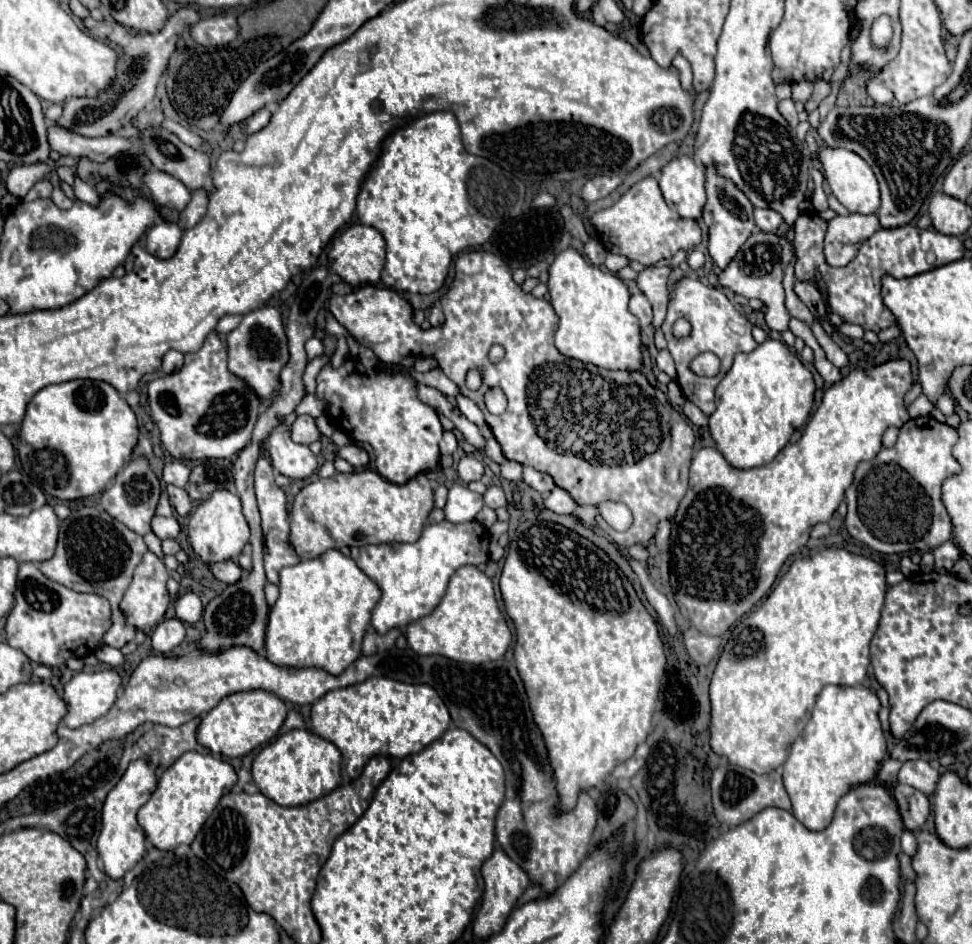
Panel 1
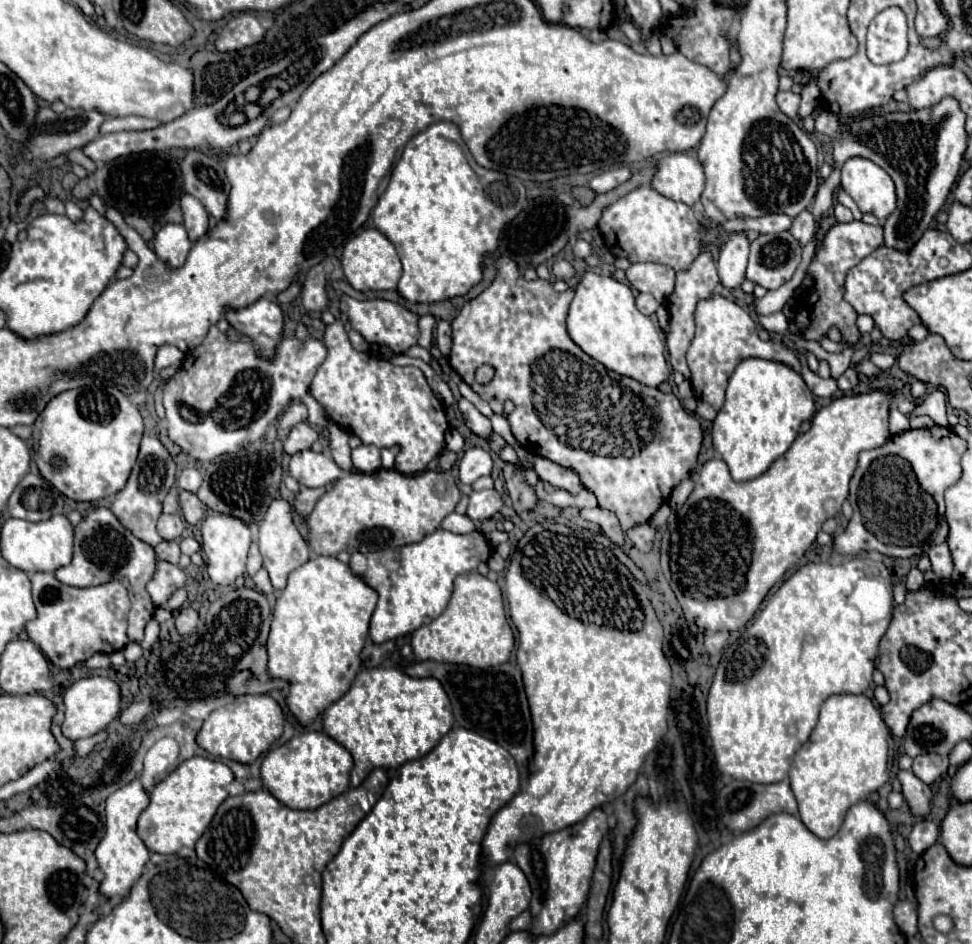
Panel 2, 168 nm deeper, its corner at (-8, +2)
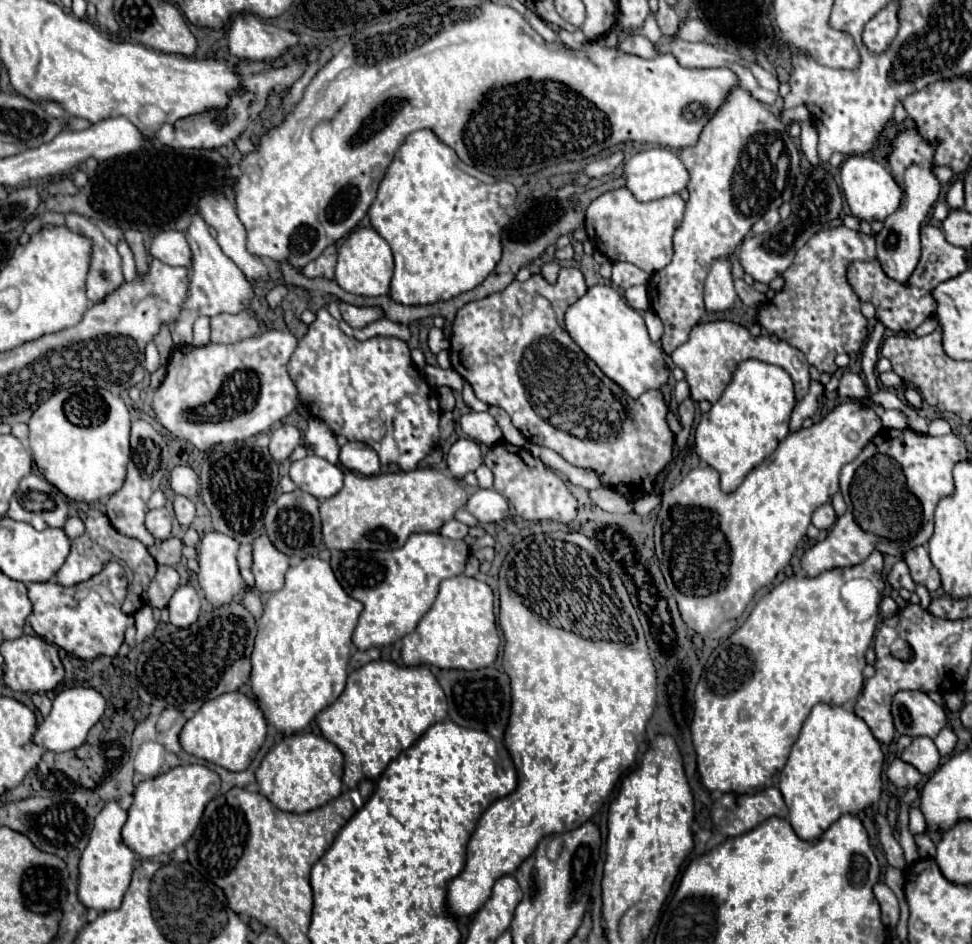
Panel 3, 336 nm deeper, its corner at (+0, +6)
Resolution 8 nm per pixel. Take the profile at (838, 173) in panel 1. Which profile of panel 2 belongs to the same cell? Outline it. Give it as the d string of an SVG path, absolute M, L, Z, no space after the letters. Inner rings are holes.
M849 158L841 168L841 188L855 200L861 212L871 212L883 224L895 210L895 186L891 176L867 158Z

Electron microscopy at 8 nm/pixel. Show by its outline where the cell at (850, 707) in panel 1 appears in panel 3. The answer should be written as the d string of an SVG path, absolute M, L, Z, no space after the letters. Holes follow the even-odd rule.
M817 704L809 718L803 722L801 734L791 748L789 760L781 772L779 790L789 808L789 822L795 834L801 840L817 840L839 816L843 814L859 814L861 810L875 804L883 790L883 752L869 726L855 716L855 712L847 706L829 706Z

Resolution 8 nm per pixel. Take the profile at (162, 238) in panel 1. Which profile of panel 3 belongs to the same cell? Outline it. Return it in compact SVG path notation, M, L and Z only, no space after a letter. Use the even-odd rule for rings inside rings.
M165 230L159 232L151 242L151 256L169 264L169 266L183 266L191 268L191 252L183 232Z

